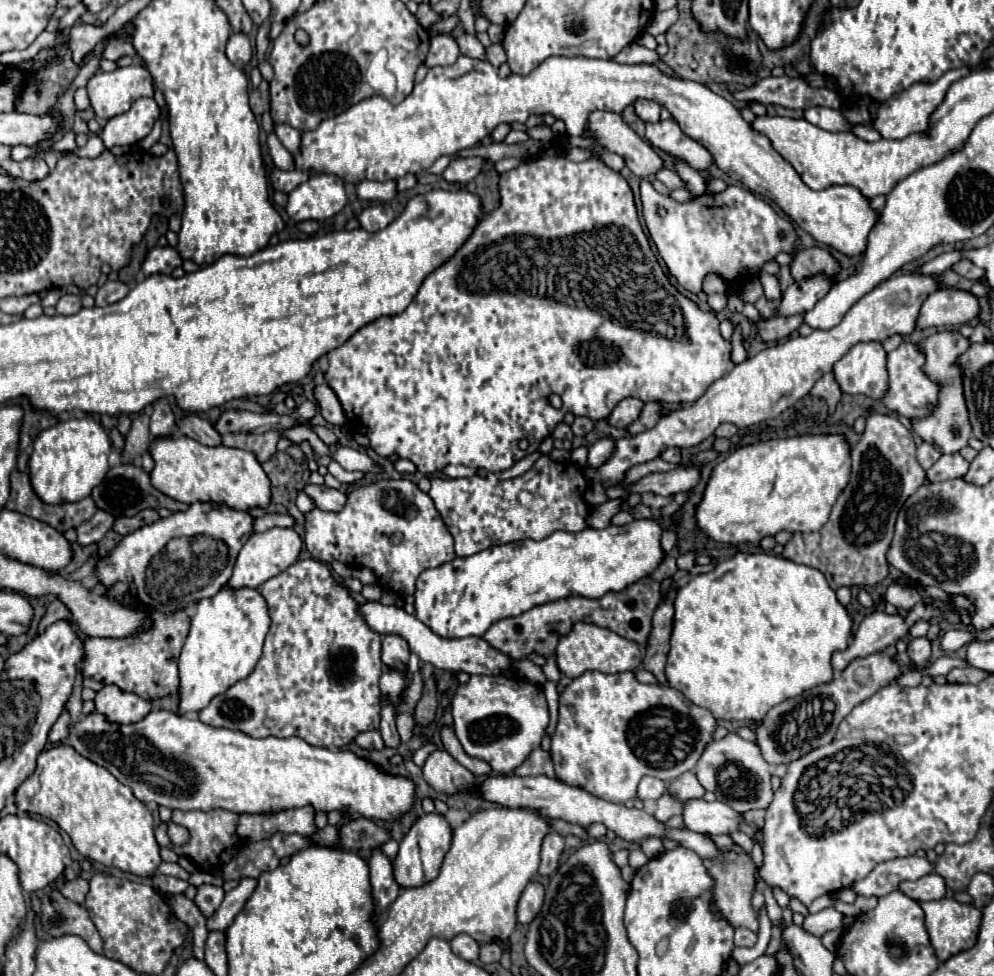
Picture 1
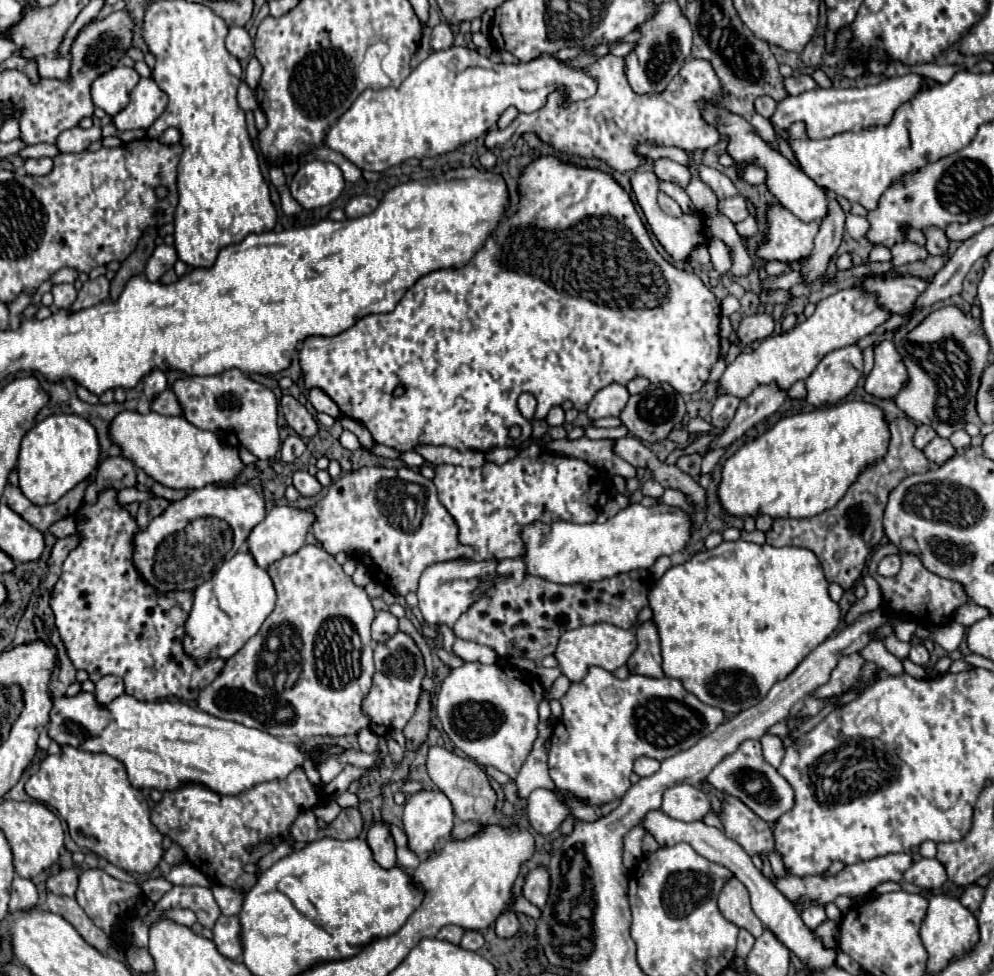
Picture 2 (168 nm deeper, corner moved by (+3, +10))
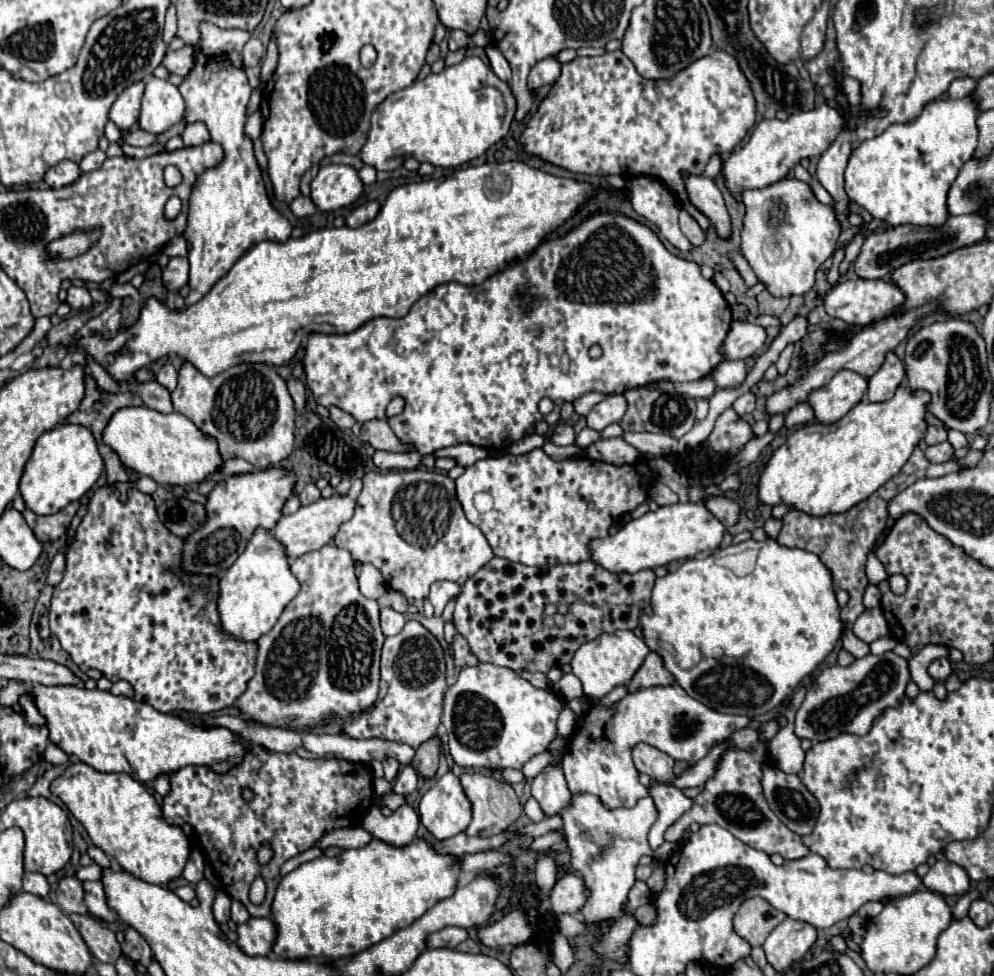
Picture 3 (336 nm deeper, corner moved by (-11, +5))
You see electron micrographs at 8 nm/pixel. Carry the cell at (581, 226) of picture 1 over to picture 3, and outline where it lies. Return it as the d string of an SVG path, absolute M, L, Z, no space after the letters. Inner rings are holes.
M595 211L589 217L585 217L579 225L575 225L571 231L565 235L559 235L555 239L545 239L539 243L537 249L529 253L529 257L515 259L507 263L501 271L493 273L489 279L485 279L481 285L461 285L461 283L443 283L429 291L425 297L421 297L411 311L401 317L401 319L371 319L363 327L359 327L353 333L347 335L323 335L323 333L311 333L307 341L307 359L303 361L305 365L305 377L311 393L315 395L315 401L323 407L335 405L347 413L351 413L357 421L371 421L371 419L385 419L385 409L393 395L405 395L405 411L403 415L387 419L393 433L403 441L403 443L413 443L415 451L413 453L375 453L373 463L383 469L415 469L421 463L423 455L429 455L441 447L451 447L459 443L471 443L485 447L489 451L499 451L507 449L509 443L521 441L523 437L535 433L537 421L547 421L549 425L555 425L559 421L559 409L565 401L573 403L581 395L587 395L591 391L603 393L603 395L613 395L613 393L625 393L635 387L643 387L647 383L657 383L657 381L671 381L671 383L687 383L687 381L699 381L707 377L721 361L725 361L723 353L719 351L723 347L723 341L729 333L733 321L733 313L719 291L719 287L705 279L701 275L701 269L693 261L679 259L671 255L665 245L659 241L659 237L643 223L625 217L621 213L611 213L611 211ZM593 345L599 345L603 349L603 355L597 359L589 357L589 349ZM549 397L555 407L549 415L541 415L537 409L537 403Z

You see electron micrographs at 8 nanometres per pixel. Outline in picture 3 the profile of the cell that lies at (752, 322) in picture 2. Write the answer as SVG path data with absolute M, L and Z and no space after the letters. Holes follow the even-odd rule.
M733 321L721 353L725 355L727 361L729 359L747 359L763 347L765 339L767 339L765 327L761 327L757 323Z

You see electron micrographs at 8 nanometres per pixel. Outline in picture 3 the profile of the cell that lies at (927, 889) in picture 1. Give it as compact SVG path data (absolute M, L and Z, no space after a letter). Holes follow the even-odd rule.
M937 861L923 877L923 885L941 895L963 895L969 891L969 877L951 861Z

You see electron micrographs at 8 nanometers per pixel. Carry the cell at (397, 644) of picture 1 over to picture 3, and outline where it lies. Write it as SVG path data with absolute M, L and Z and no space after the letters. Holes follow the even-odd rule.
M381 609L381 629L385 637L397 635L405 625L405 617L393 609Z

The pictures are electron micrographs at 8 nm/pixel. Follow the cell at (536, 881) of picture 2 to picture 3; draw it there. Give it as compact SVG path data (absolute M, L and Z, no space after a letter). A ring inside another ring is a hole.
M565 873L561 879L557 879L553 891L551 891L551 905L555 913L577 913L587 899L587 889L583 885L583 879L575 873Z

